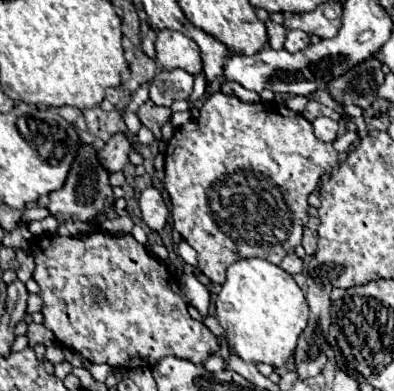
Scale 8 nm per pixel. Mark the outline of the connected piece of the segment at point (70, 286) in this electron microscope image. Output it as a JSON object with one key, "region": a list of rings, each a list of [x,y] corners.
{"region":[[[90,233],[84,239],[70,241],[68,237],[36,237],[30,243],[34,257],[32,279],[40,285],[44,327],[48,327],[58,343],[70,351],[80,353],[90,363],[106,363],[110,367],[136,369],[156,365],[170,353],[178,359],[188,359],[202,365],[210,355],[218,351],[218,339],[202,323],[188,315],[188,305],[182,297],[178,283],[168,273],[166,265],[140,245],[132,235]]]}

